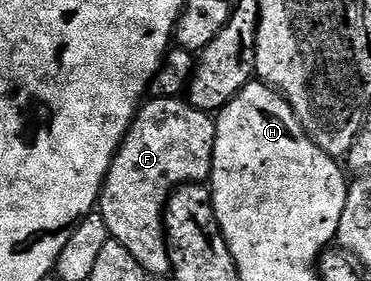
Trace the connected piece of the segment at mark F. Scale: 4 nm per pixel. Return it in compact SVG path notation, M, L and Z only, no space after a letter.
M152 97L147 103L141 104L140 112L132 120L132 128L124 137L124 144L112 160L98 198L98 212L106 223L109 236L122 243L139 261L145 260L144 247L165 246L164 209L170 194L181 185L204 183L211 178L215 138L216 122L213 114L198 111L183 100Z

